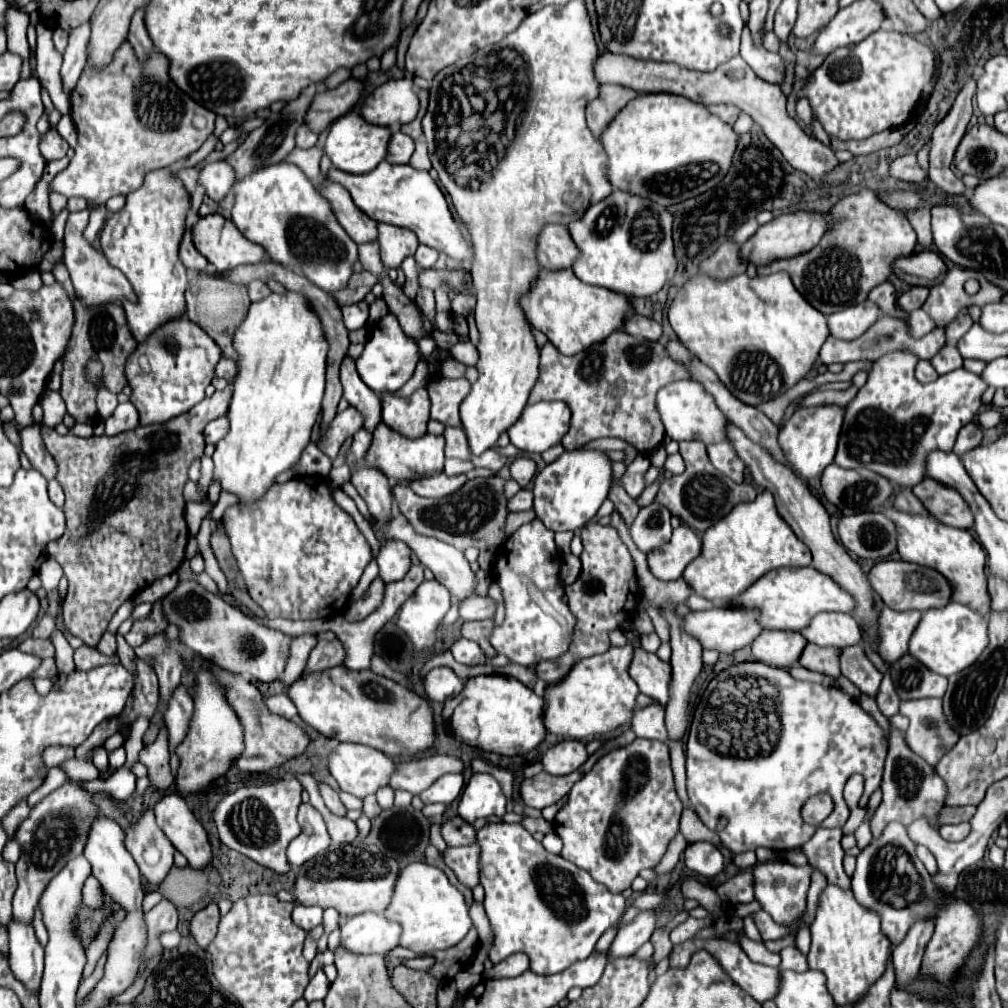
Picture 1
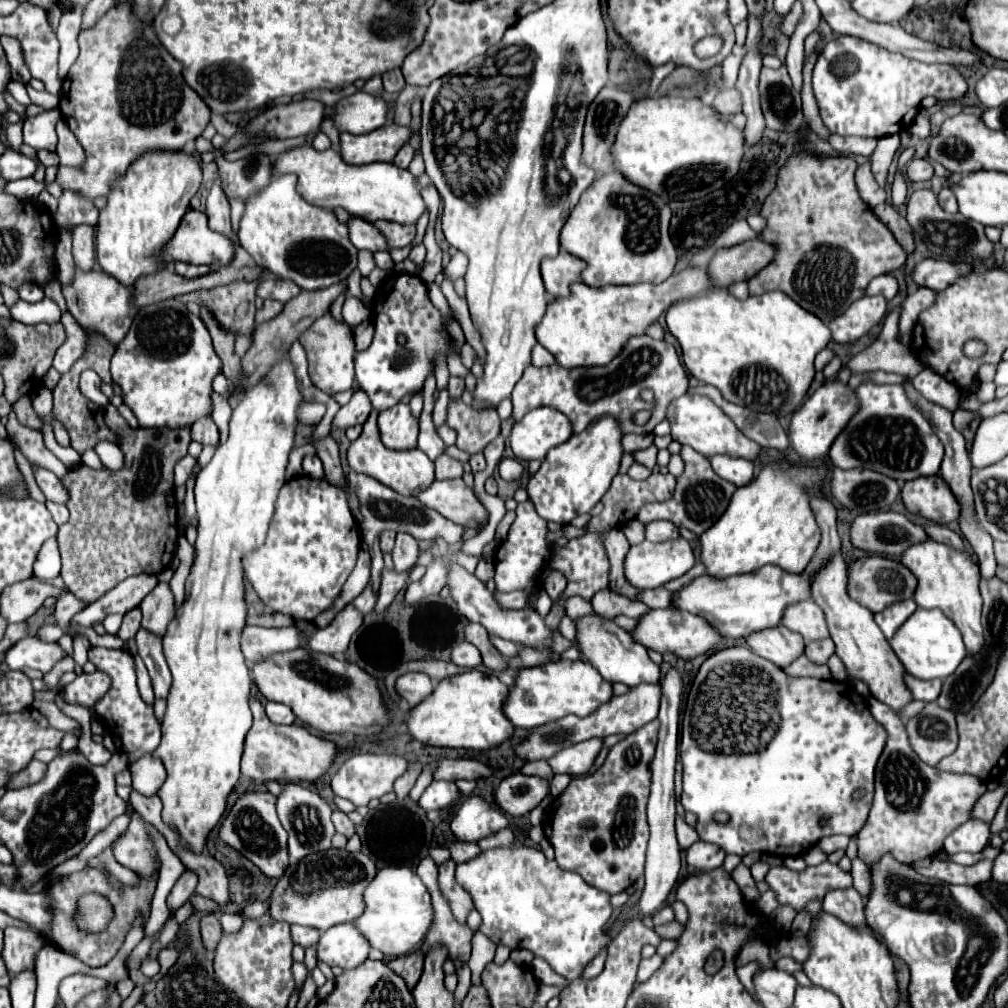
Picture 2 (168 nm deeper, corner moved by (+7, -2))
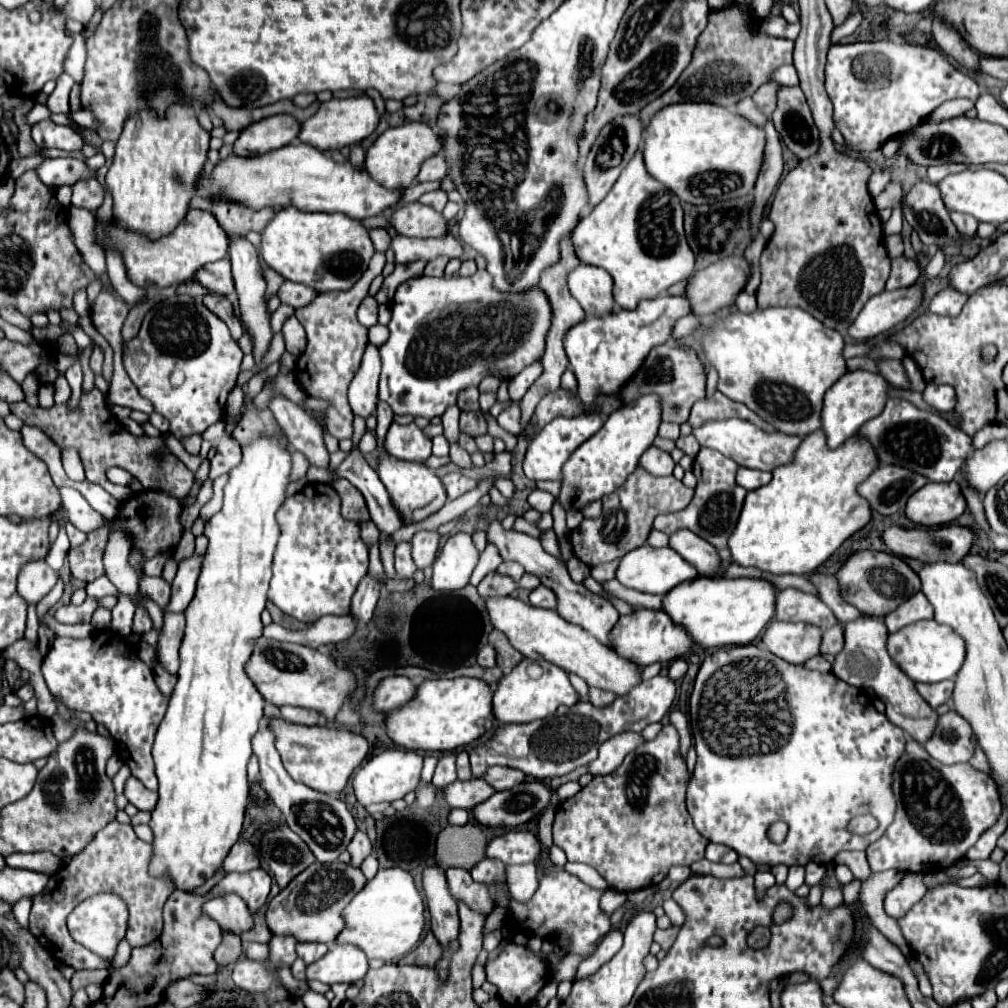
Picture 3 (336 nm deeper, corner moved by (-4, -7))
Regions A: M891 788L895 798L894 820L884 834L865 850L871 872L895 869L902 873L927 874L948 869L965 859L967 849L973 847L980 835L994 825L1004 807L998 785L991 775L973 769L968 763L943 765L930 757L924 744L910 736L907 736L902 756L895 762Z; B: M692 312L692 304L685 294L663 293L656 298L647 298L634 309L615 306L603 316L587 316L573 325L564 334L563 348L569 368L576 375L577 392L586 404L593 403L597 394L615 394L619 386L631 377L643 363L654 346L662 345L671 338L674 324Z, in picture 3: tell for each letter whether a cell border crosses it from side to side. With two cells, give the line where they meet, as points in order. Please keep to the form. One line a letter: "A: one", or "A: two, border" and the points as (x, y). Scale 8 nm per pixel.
A: one
B: one

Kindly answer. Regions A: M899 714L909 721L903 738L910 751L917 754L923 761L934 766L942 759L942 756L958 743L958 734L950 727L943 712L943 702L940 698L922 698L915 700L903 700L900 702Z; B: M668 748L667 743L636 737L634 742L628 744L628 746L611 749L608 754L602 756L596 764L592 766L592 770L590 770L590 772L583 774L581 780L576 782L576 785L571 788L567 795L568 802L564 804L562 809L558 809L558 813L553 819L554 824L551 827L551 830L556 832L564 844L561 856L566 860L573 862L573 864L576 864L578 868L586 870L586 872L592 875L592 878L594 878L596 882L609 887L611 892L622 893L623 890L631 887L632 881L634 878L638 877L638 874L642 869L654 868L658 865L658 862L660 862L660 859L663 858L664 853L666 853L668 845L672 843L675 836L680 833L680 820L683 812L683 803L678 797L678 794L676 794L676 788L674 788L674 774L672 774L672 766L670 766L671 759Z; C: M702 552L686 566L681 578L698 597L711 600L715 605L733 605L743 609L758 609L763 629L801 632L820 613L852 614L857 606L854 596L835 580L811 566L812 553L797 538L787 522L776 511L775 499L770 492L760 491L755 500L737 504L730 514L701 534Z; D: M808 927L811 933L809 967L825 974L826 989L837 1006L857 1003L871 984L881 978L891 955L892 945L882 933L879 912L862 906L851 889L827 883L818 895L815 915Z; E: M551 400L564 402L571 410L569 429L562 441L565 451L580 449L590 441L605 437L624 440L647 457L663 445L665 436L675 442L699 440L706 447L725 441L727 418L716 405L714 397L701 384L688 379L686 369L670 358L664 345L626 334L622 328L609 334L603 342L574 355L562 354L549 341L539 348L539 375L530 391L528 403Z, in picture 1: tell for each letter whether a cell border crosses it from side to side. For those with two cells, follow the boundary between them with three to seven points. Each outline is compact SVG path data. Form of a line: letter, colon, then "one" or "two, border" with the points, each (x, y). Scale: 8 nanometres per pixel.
A: one
B: one
C: two, border (810, 565), (782, 566), (770, 569), (731, 603)
D: one
E: two, border (687, 378), (672, 380), (655, 393), (654, 408), (663, 426), (665, 435)

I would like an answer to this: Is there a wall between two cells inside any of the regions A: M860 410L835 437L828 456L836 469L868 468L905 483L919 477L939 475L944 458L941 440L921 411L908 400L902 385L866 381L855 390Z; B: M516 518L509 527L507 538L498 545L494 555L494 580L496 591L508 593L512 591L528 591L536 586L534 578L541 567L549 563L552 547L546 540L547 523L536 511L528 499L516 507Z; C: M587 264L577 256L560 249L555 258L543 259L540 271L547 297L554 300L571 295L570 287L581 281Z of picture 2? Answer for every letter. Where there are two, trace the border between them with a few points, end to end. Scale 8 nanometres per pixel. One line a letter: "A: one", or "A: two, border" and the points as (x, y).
A: one
B: one
C: one

